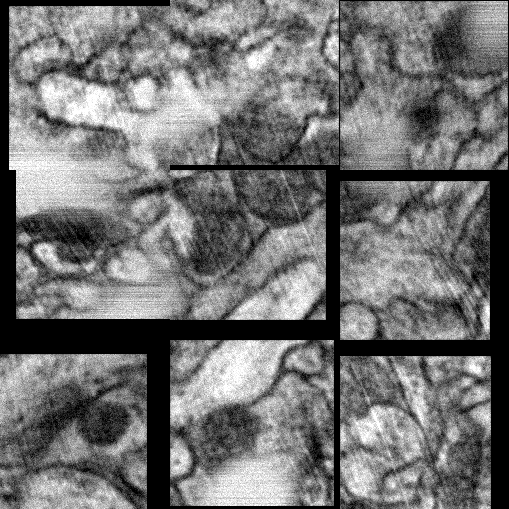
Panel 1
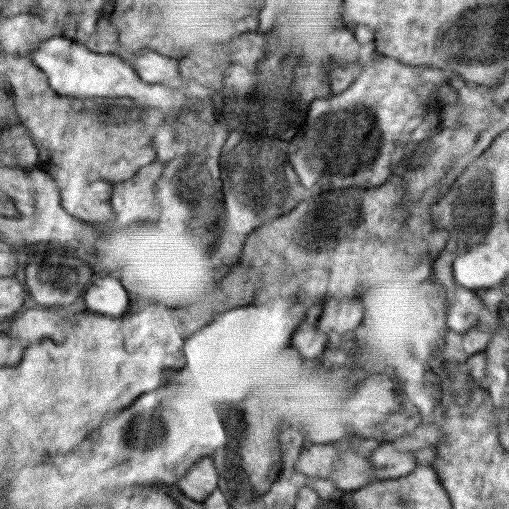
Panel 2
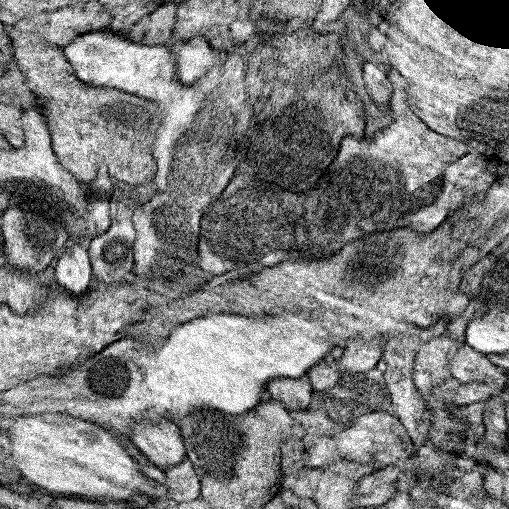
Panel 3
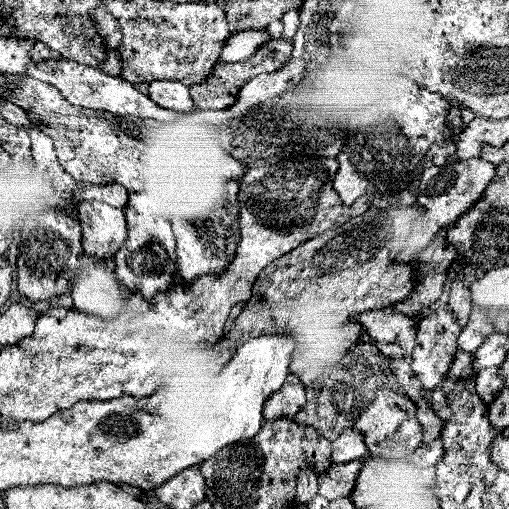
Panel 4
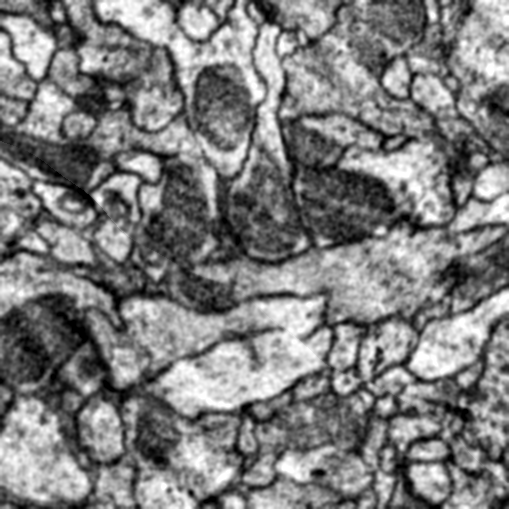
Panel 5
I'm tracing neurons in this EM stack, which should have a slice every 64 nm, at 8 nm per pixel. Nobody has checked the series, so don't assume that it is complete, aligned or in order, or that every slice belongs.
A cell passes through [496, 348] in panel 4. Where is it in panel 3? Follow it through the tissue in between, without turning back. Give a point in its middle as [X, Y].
[472, 393]

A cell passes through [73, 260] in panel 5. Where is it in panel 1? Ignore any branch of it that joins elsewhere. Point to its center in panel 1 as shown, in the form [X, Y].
[77, 293]

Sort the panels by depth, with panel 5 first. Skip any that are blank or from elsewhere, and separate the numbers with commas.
5, 1, 3, 2, 4

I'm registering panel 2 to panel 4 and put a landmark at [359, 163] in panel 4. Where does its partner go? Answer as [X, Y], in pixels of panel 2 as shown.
[317, 147]

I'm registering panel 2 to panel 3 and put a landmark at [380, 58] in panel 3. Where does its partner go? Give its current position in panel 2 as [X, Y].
[341, 23]

